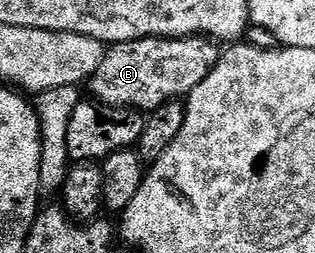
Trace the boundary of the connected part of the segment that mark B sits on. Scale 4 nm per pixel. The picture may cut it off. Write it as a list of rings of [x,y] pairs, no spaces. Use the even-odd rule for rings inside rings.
[[[204,38],[157,39],[155,42],[137,42],[113,47],[92,74],[91,99],[97,105],[105,104],[108,108],[133,108],[141,114],[153,112],[164,104],[173,103],[177,98],[187,98],[194,90],[194,86],[198,86],[198,82],[202,82],[202,78],[210,74],[210,70],[221,55],[221,49]]]

